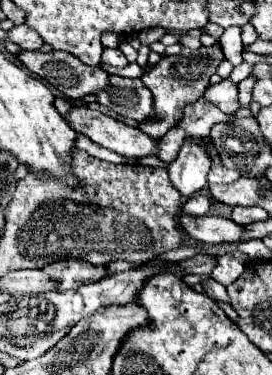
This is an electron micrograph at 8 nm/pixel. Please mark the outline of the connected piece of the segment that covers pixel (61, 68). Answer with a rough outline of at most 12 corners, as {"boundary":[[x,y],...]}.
{"boundary":[[20,51],[18,61],[66,99],[108,85],[108,73],[64,51]]}

